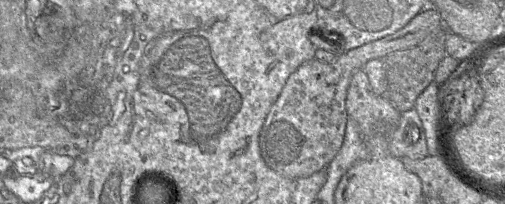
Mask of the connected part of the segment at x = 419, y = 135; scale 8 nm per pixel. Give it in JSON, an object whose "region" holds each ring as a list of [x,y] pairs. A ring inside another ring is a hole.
{"region":[[[414,107],[401,113],[399,126],[390,137],[389,152],[399,159],[408,157],[417,160],[428,156],[425,132]]]}

